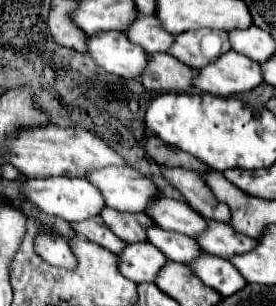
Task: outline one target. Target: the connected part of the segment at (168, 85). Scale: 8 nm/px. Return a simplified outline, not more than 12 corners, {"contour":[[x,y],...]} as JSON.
{"contour":[[169,53],[149,55],[149,91],[193,91],[197,71]]}

